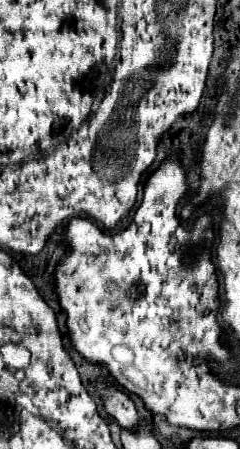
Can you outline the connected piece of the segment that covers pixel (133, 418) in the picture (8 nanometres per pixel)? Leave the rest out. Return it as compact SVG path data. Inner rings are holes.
M97 383L97 393L103 397L107 413L111 417L115 417L123 429L127 429L131 433L137 431L137 427L139 427L139 413L135 409L133 401L125 393L121 393L117 389L111 389L111 387L105 387L101 383Z

